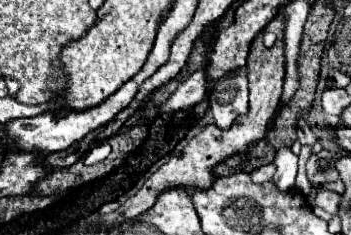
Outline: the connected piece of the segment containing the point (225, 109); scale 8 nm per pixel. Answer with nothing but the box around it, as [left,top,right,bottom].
[209,69,249,129]

